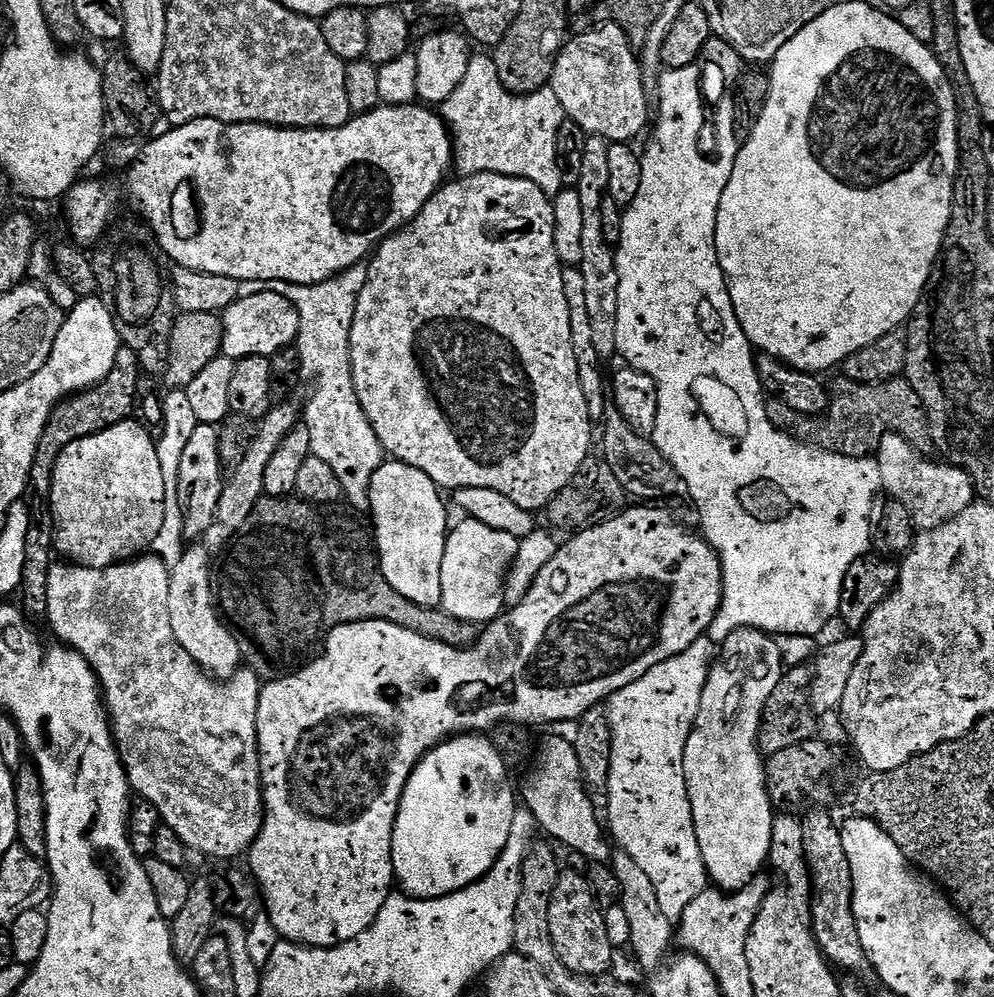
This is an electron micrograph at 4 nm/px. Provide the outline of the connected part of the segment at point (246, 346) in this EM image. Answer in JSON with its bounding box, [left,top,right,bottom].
[222,291,300,361]

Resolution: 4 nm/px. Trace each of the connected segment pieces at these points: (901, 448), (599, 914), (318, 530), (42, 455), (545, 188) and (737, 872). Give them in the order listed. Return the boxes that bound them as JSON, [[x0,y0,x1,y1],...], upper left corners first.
[[874,436,977,530],[550,871,614,976],[214,495,481,678],[20,346,142,619],[439,55,566,198],[684,628,786,892]]

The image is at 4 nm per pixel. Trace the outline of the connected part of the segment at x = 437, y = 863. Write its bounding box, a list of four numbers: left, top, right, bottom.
[392,734,518,900]

